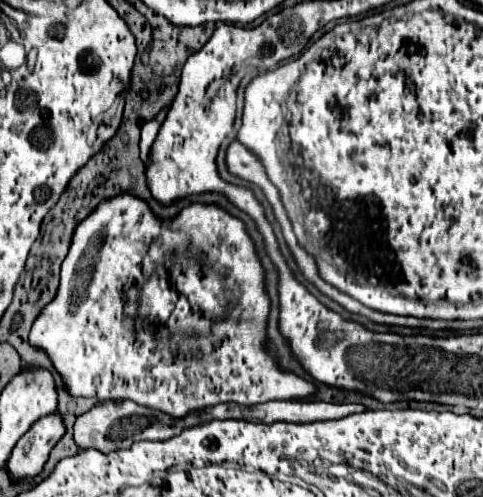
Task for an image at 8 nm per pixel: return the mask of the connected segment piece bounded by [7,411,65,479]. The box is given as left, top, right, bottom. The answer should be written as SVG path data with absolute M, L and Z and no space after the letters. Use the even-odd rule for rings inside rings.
M51 413L37 423L17 441L7 467L13 479L23 479L23 477L35 477L41 469L43 463L47 461L51 449L55 447L57 439L65 435L65 425L61 419L61 413Z

